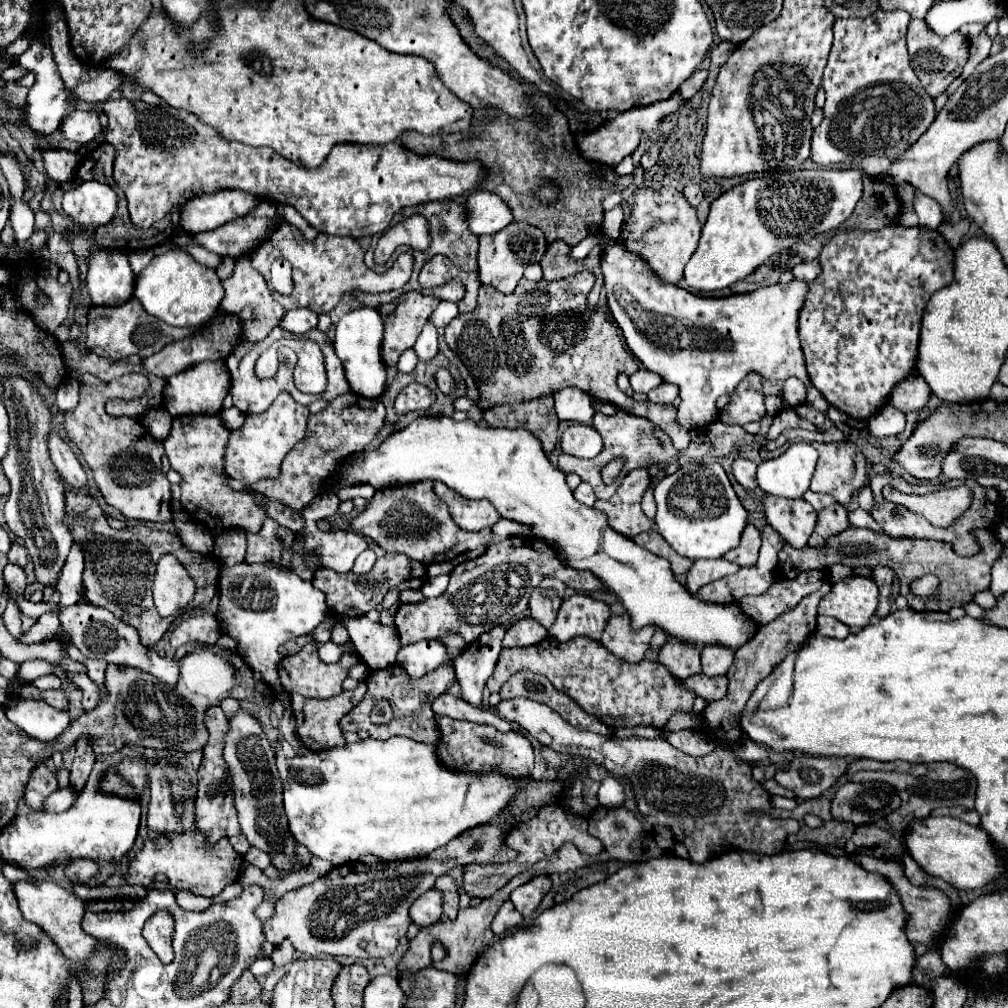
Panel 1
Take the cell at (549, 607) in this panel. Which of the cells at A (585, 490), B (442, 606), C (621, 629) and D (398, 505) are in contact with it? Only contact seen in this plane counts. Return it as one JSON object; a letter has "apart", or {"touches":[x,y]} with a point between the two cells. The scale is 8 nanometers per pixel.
{"A":"apart","B":{"touches":[539,584]},"C":"apart","D":"apart"}

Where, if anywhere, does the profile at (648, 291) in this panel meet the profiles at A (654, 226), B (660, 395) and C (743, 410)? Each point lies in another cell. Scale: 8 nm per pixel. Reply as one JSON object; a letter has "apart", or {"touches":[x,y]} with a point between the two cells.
{"A":{"touches":[648,265]},"B":{"touches":[674,384]},"C":{"touches":[744,377]}}

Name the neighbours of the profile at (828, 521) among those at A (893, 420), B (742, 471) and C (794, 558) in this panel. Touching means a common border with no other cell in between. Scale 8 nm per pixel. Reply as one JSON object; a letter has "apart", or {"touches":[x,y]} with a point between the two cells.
{"A":"apart","B":"apart","C":{"touches":[828,537]}}

